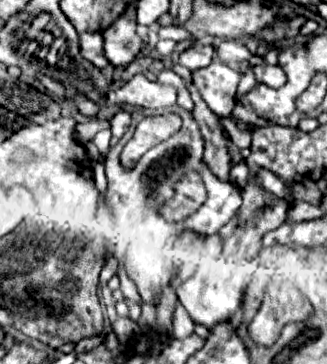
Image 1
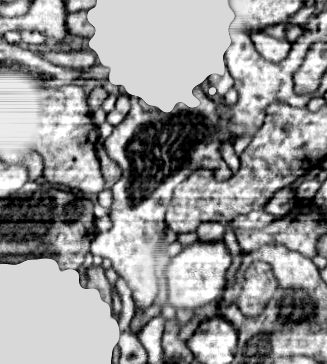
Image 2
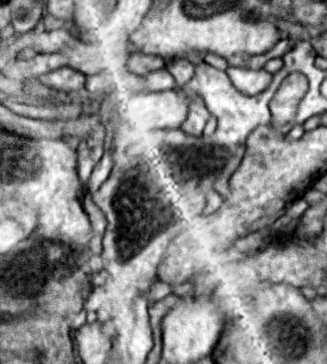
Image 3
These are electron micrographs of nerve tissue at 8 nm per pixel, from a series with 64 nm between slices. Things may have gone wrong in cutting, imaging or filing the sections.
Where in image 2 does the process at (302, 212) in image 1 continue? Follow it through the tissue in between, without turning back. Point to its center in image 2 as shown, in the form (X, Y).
(280, 204)

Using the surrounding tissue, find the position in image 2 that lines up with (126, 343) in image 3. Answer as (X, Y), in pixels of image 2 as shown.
(132, 289)

